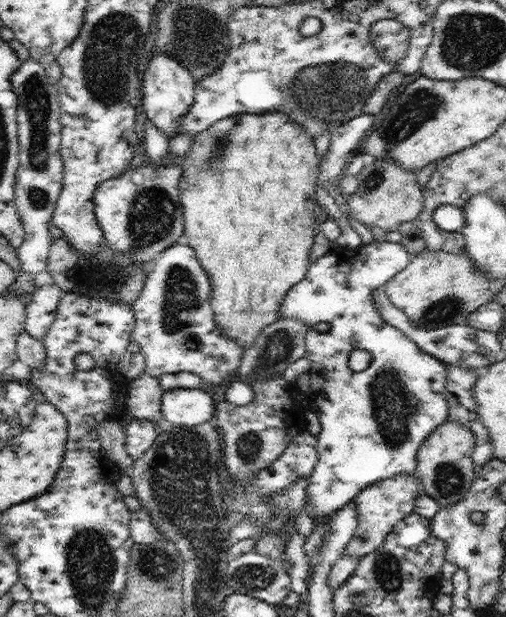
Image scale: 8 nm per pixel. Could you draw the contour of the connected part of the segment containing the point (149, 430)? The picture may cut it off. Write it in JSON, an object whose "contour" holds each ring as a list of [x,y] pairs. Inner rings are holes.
{"contour":[[[145,418],[129,420],[129,425],[125,426],[125,448],[129,455],[133,456],[133,461],[139,459],[151,447],[160,430],[155,422]]]}

